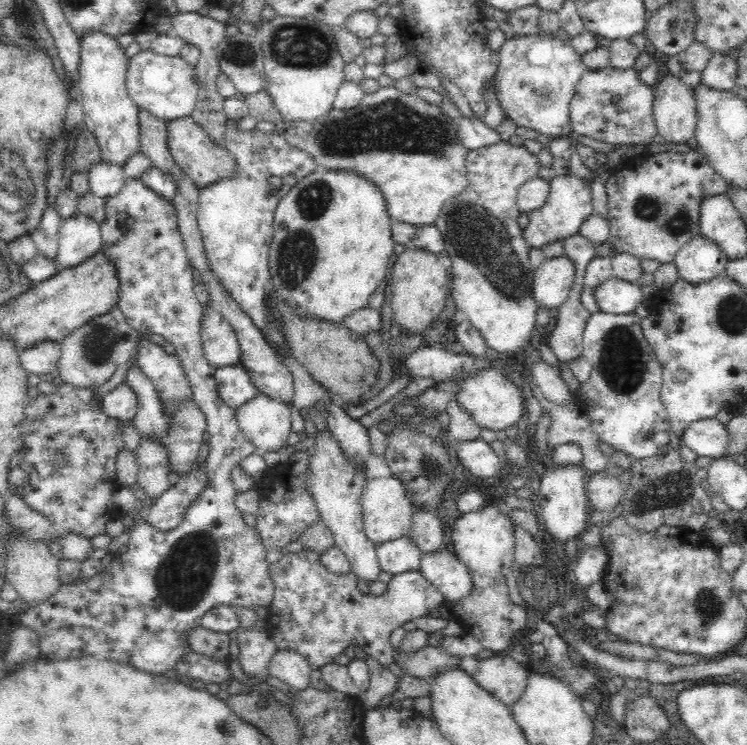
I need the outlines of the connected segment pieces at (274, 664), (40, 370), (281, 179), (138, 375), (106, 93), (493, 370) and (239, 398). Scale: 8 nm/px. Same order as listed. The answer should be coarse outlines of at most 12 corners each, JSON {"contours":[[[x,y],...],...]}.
{"contours":[[[279,649],[268,662],[294,690],[310,688],[311,669],[301,654]],[[40,342],[19,353],[27,375],[59,376],[60,342]],[[227,118],[235,174],[199,190],[222,289],[270,332],[273,214],[318,166],[280,133]],[[137,364],[123,383],[138,406],[133,423],[140,436],[169,440],[156,389]],[[79,34],[84,128],[102,160],[139,151],[128,55],[116,37]],[[498,365],[464,380],[458,404],[476,424],[506,430],[525,391]],[[240,363],[218,367],[218,396],[235,409],[260,394]]]}

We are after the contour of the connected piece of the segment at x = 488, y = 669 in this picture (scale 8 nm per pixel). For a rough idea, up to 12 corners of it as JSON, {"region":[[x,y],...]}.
{"region":[[513,658],[479,659],[471,676],[511,707],[522,698],[528,669]]}

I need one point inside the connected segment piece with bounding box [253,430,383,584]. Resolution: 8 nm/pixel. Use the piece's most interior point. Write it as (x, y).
(330, 490)

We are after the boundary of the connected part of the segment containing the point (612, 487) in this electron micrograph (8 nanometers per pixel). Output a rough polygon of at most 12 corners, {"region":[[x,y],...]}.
{"region":[[604,471],[588,473],[591,510],[605,513],[620,502],[623,485]]}

